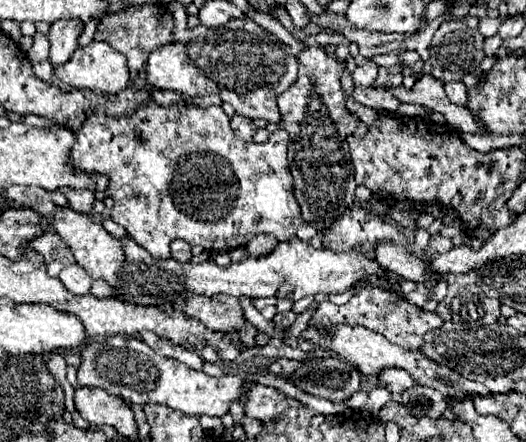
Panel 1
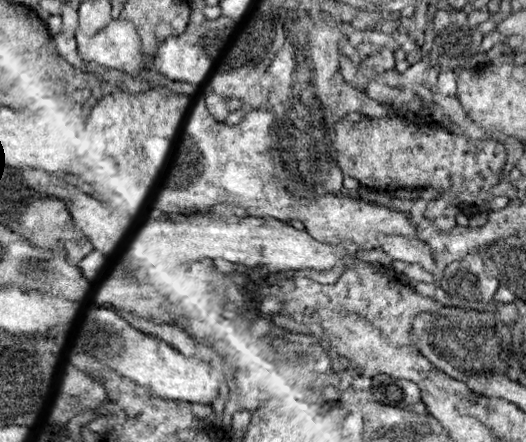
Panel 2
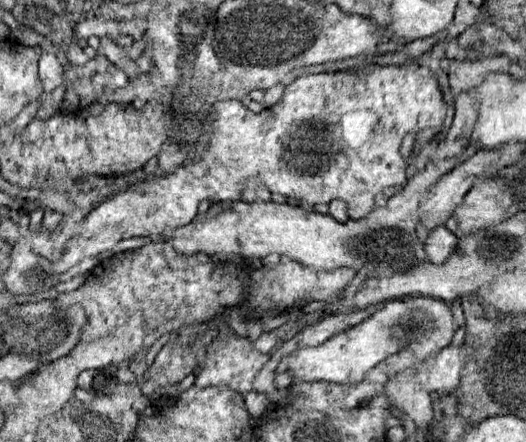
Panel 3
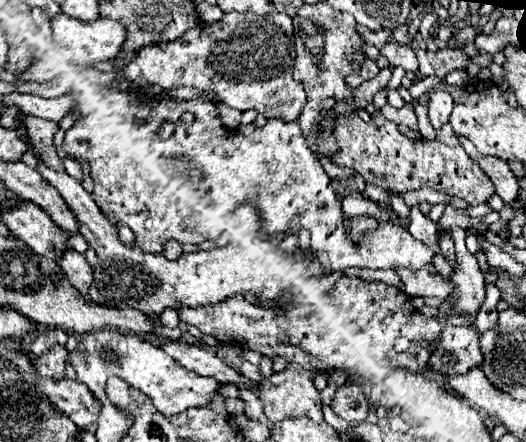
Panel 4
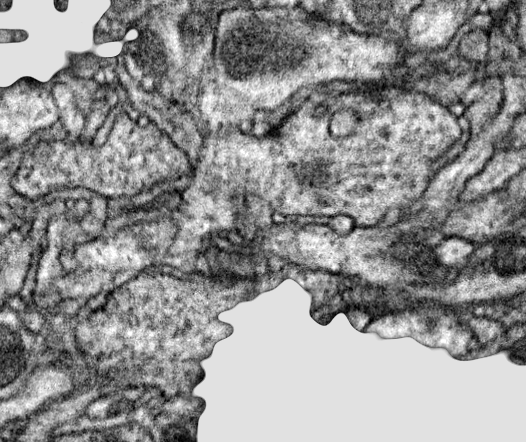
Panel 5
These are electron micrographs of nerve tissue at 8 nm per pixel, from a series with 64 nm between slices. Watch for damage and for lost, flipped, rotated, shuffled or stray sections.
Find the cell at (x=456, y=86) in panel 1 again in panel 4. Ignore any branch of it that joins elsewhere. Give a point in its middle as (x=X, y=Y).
(x=440, y=107)

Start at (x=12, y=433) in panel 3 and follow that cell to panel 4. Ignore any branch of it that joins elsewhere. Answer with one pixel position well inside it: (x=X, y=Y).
(x=444, y=409)

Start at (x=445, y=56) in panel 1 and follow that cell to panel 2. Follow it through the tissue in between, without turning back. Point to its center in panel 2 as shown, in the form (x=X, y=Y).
(x=456, y=41)

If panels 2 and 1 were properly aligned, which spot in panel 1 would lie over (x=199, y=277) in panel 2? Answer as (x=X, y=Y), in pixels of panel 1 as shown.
(x=237, y=315)

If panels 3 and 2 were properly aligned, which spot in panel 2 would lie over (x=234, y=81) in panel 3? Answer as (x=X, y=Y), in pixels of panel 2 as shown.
(x=255, y=88)

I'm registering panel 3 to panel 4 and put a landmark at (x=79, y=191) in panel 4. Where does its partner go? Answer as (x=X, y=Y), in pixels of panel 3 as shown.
(x=422, y=173)

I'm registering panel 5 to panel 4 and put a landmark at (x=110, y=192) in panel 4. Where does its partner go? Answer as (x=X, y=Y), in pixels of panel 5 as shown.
(x=408, y=176)

